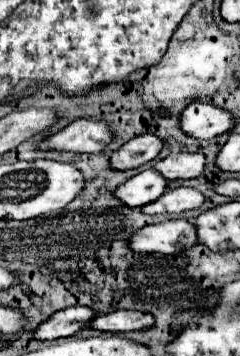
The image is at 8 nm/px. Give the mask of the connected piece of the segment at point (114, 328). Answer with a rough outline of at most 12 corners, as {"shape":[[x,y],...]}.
{"shape":[[137,310],[97,314],[91,328],[129,332],[147,328],[155,320]]}

